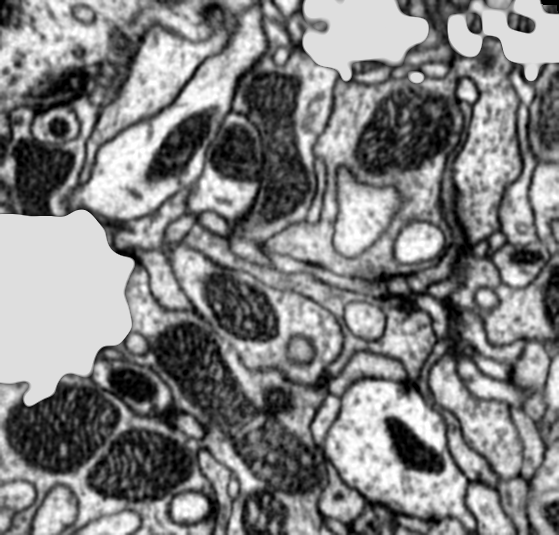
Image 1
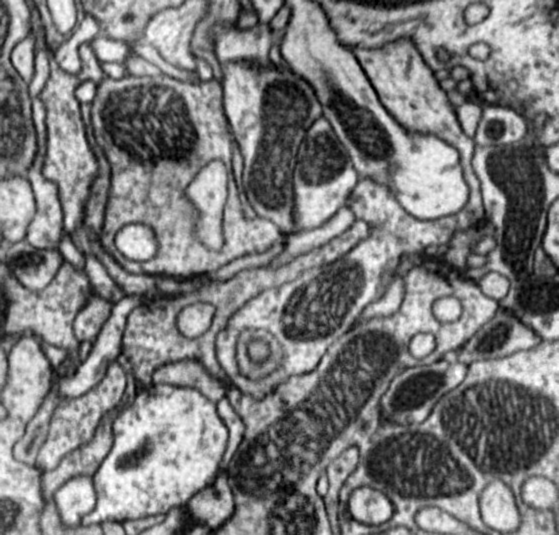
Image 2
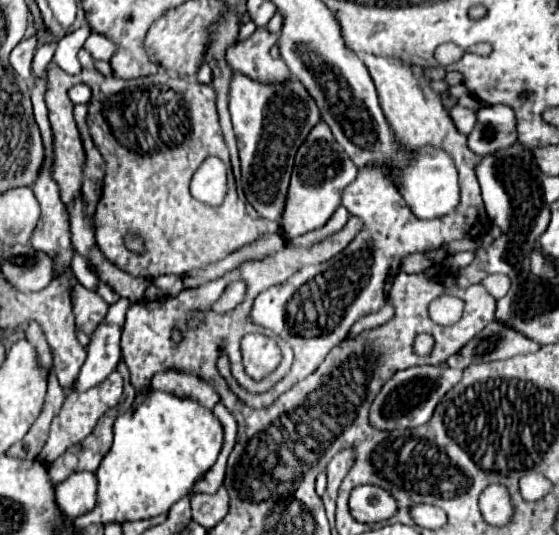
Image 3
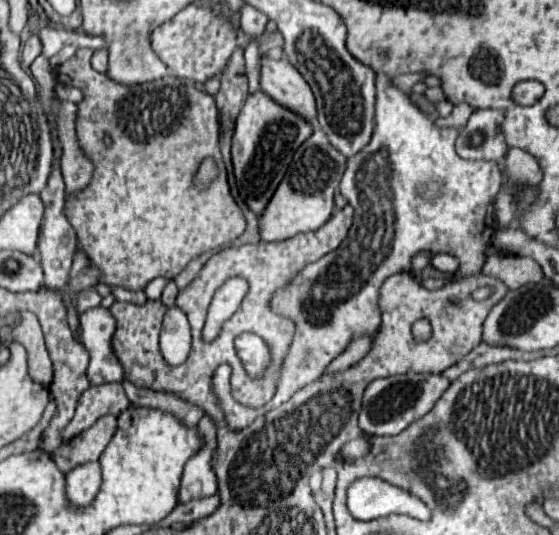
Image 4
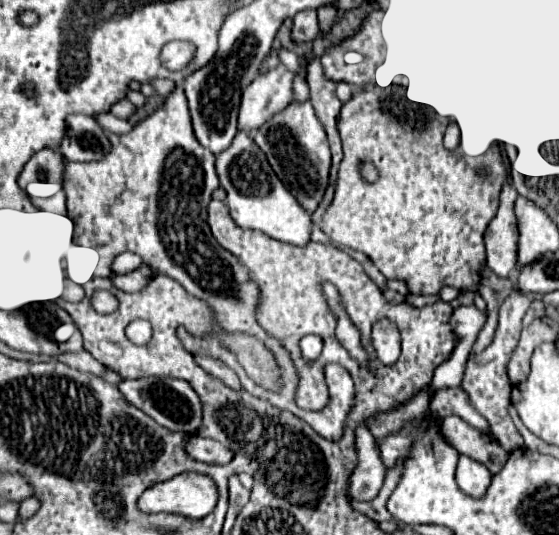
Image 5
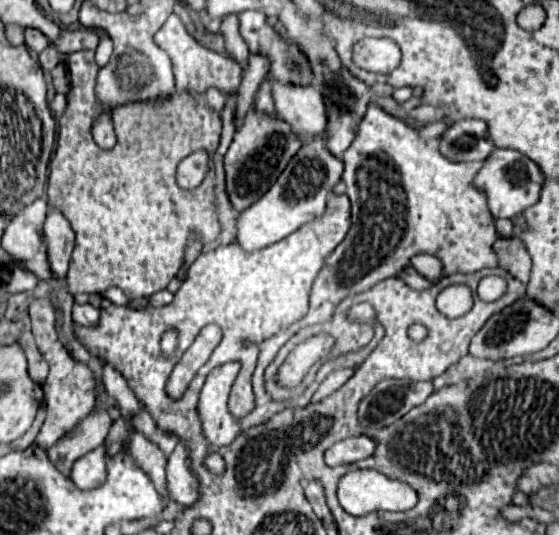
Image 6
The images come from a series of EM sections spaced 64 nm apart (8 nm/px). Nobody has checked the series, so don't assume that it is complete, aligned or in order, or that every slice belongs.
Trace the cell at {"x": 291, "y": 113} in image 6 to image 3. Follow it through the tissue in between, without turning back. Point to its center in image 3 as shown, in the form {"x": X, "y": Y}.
{"x": 252, "y": 58}

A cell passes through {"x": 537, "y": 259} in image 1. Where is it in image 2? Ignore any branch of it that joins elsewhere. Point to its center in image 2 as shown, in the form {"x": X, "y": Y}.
{"x": 35, "y": 268}

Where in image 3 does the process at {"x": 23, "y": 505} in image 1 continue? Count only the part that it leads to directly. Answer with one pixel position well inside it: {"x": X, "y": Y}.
{"x": 533, "y": 488}

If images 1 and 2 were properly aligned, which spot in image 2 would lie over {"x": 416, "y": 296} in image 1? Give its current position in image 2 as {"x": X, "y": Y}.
{"x": 142, "y": 296}

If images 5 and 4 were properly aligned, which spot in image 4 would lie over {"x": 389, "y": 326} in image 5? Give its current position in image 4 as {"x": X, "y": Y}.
{"x": 169, "y": 326}

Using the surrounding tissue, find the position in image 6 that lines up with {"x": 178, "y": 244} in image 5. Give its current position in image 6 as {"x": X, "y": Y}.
{"x": 380, "y": 244}

